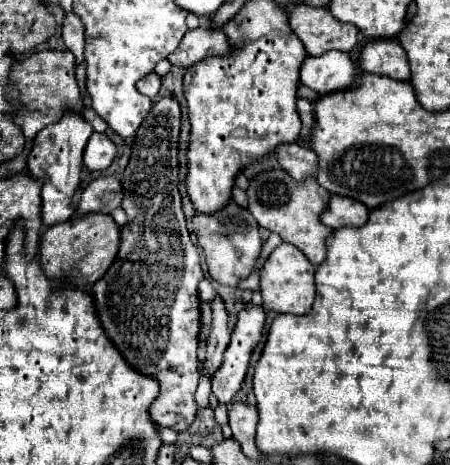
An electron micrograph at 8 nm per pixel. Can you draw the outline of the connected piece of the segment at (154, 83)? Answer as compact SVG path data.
M151 72L143 80L139 80L137 86L139 86L141 94L145 94L145 96L149 96L153 100L159 94L159 88L161 88L161 76L155 74L155 72Z

